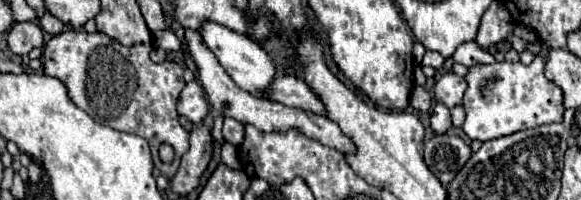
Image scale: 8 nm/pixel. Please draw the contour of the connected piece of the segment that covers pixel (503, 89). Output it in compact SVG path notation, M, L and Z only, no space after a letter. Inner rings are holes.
M537 54L529 66L507 60L471 66L465 74L467 90L463 96L463 108L467 118L463 122L463 132L471 140L487 142L519 130L563 120L563 90L545 76L545 62L547 58Z

